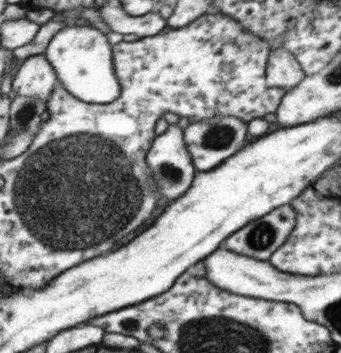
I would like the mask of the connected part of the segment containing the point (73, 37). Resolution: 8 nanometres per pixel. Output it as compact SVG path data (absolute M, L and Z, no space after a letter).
M87 23L64 27L52 37L44 54L58 76L58 83L78 99L95 105L112 105L120 97L121 84L113 67L113 46L102 31Z

